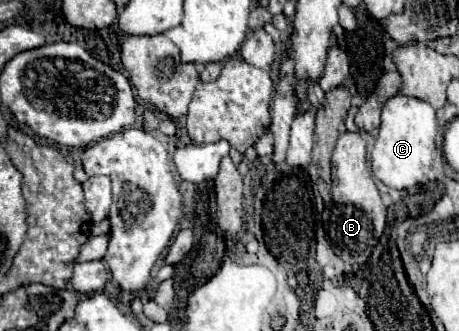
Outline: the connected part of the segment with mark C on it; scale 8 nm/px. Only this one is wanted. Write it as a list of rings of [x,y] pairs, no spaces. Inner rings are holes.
[[[400,93],[396,97],[390,97],[384,103],[380,133],[372,151],[374,175],[392,189],[408,189],[420,183],[432,165],[432,155],[436,149],[436,129],[436,111],[432,105]]]

